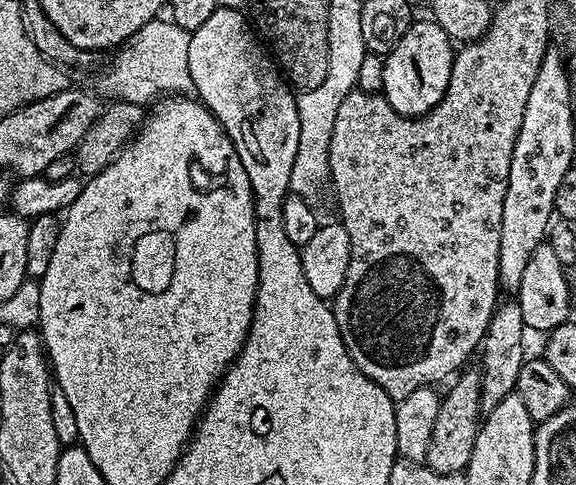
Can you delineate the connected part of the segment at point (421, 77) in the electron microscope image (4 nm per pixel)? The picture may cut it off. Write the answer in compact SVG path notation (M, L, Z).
M431 18L414 19L392 52L384 57L383 94L387 102L404 116L422 116L440 102L451 78L454 41Z

